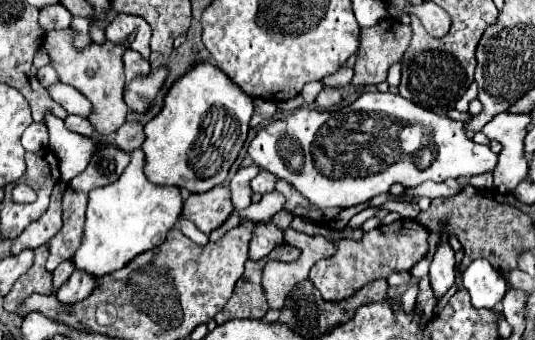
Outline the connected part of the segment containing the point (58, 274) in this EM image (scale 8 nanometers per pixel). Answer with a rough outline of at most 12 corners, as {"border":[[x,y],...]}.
{"border":[[73,259],[65,261],[53,271],[55,289],[69,279],[75,269]]}

